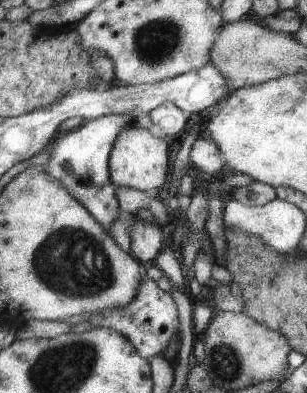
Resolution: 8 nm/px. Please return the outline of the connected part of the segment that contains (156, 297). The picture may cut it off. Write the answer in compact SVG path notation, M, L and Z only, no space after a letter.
M143 276L143 286L139 288L139 296L131 306L111 308L91 314L89 322L99 328L115 328L129 337L136 345L139 353L147 360L155 357L165 358L165 352L171 344L173 336L181 337L181 310L173 292L165 292L159 282Z

